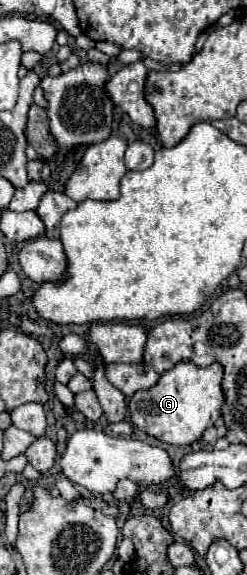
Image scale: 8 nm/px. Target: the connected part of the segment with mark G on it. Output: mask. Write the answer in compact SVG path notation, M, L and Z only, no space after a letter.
M189 361L177 363L173 369L161 375L155 387L147 391L137 391L129 399L129 417L135 427L163 443L191 445L205 433L205 429L213 427L215 421L221 417L221 379L223 367L219 363L213 363L209 367L197 367Z

